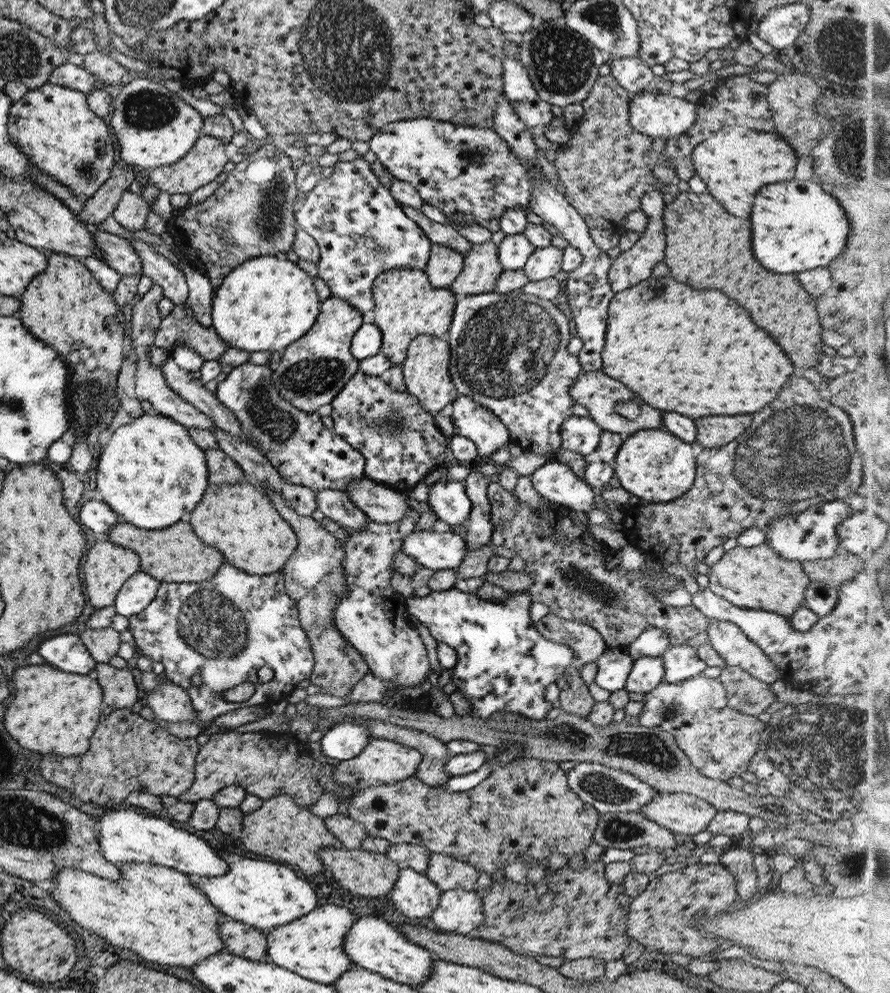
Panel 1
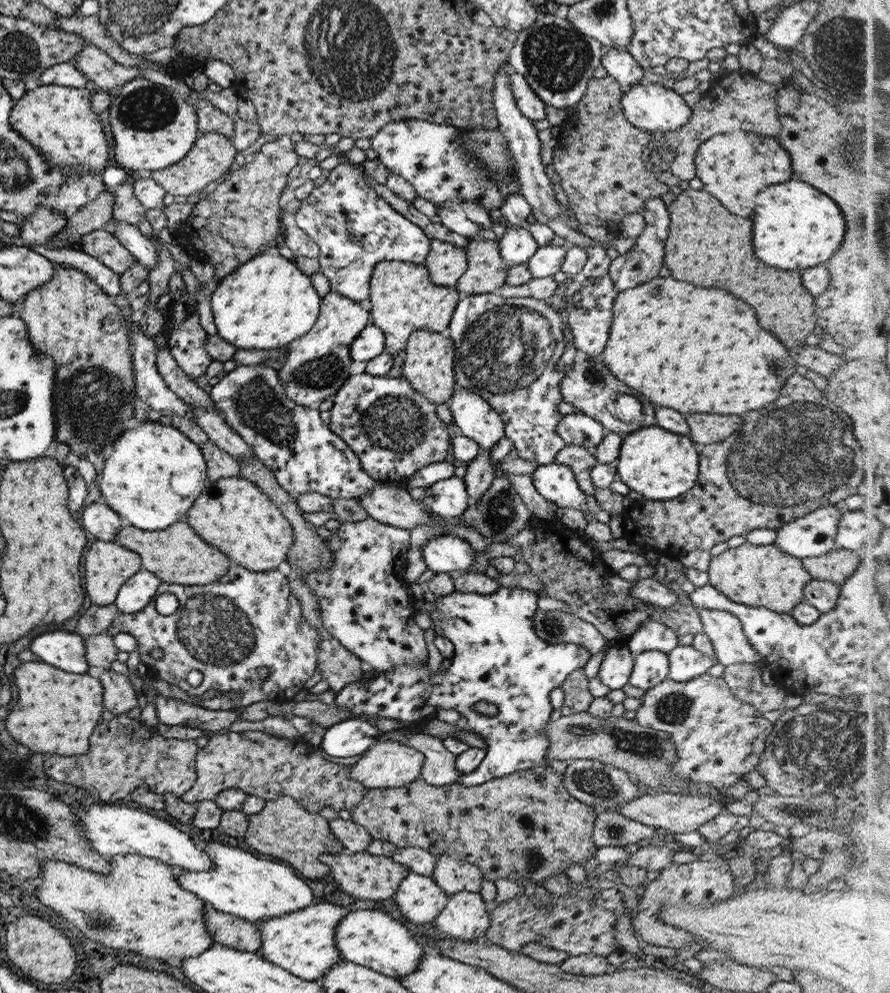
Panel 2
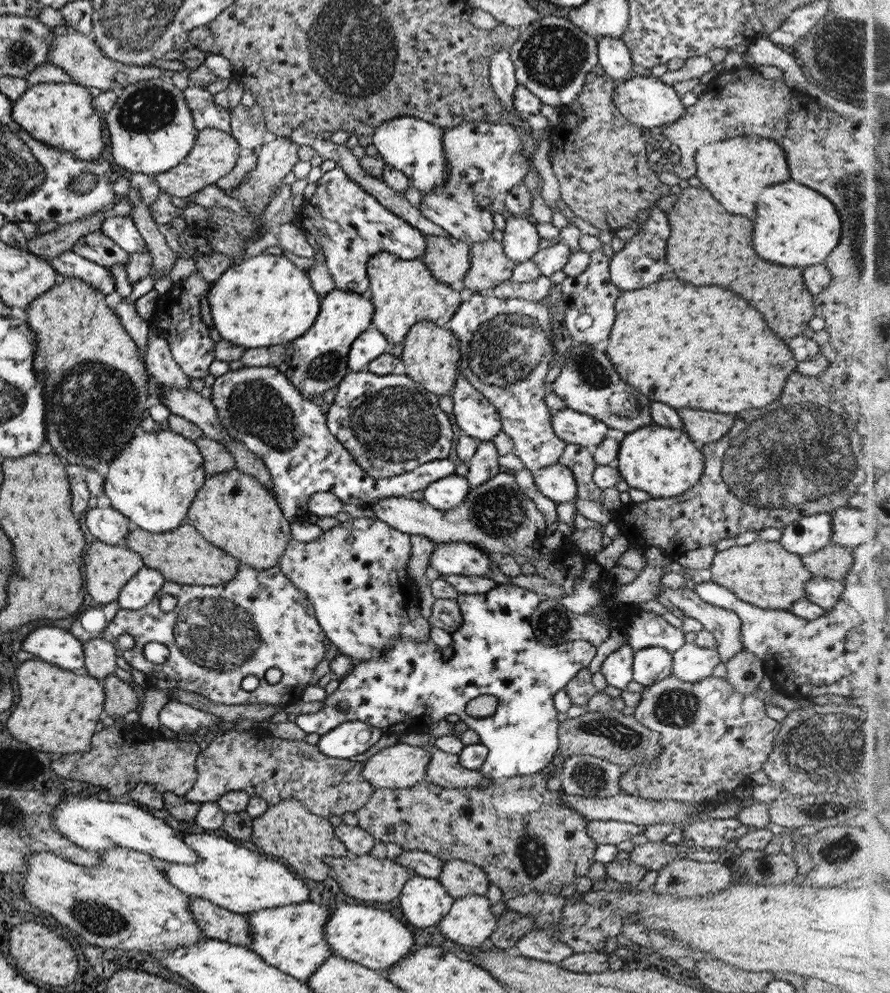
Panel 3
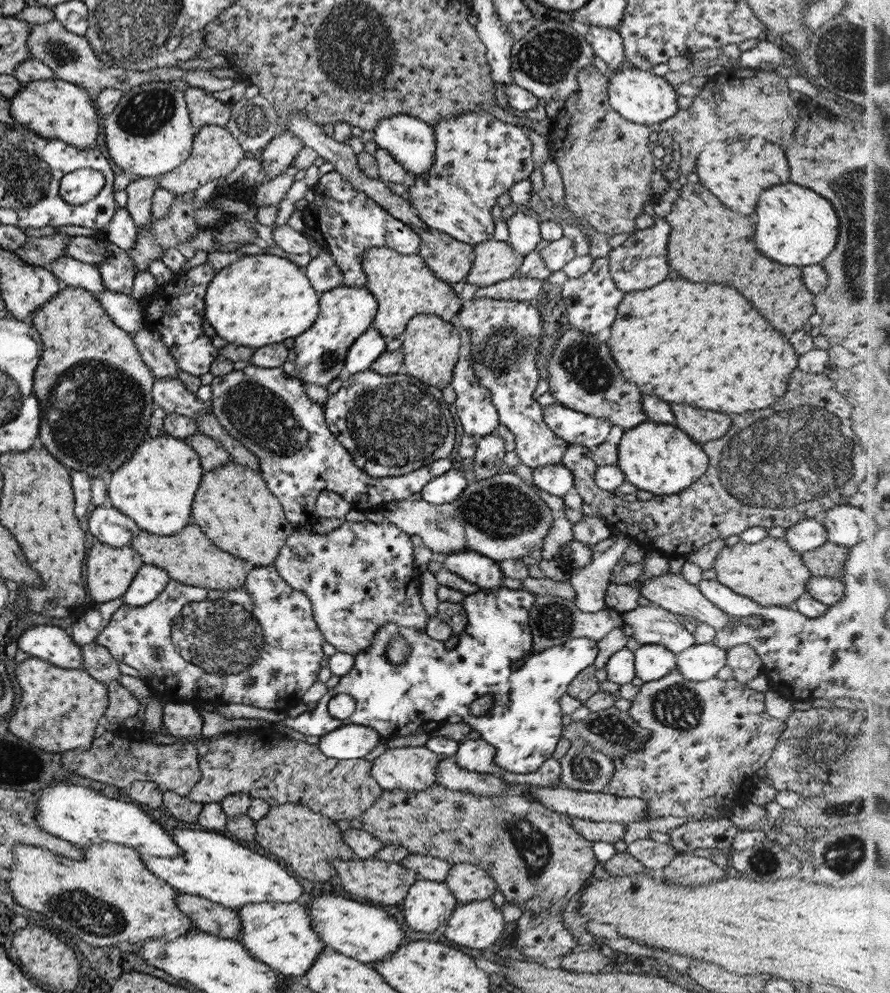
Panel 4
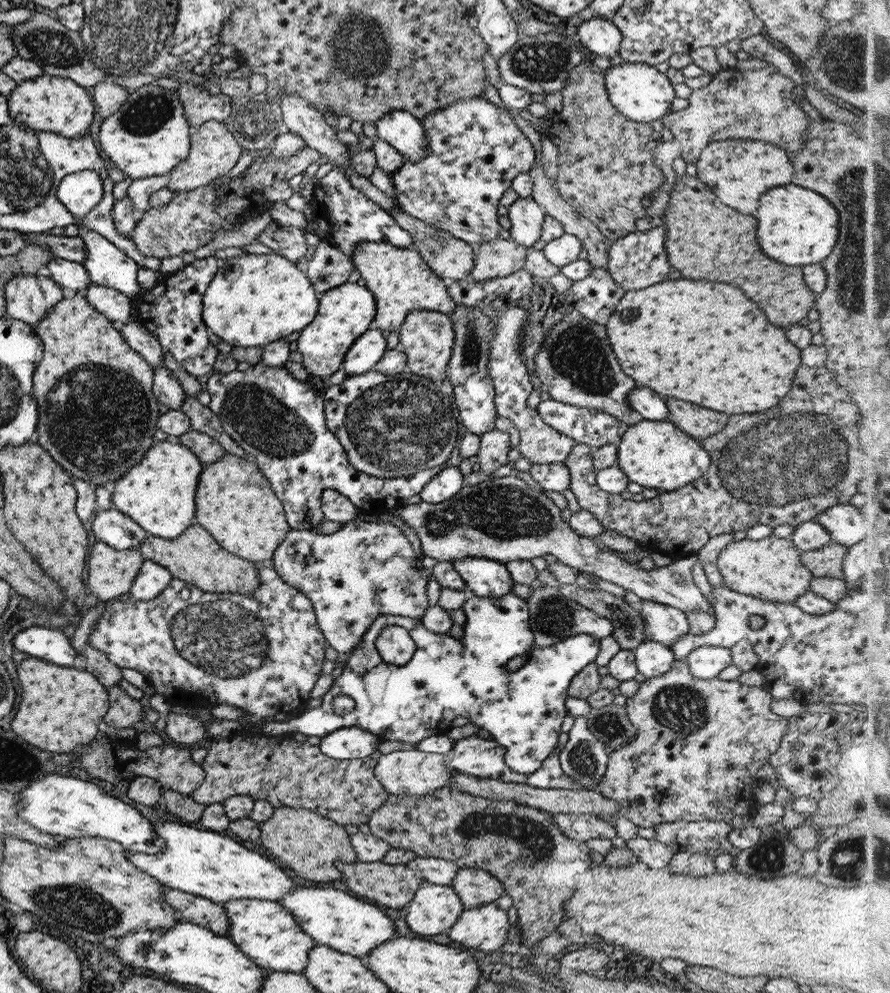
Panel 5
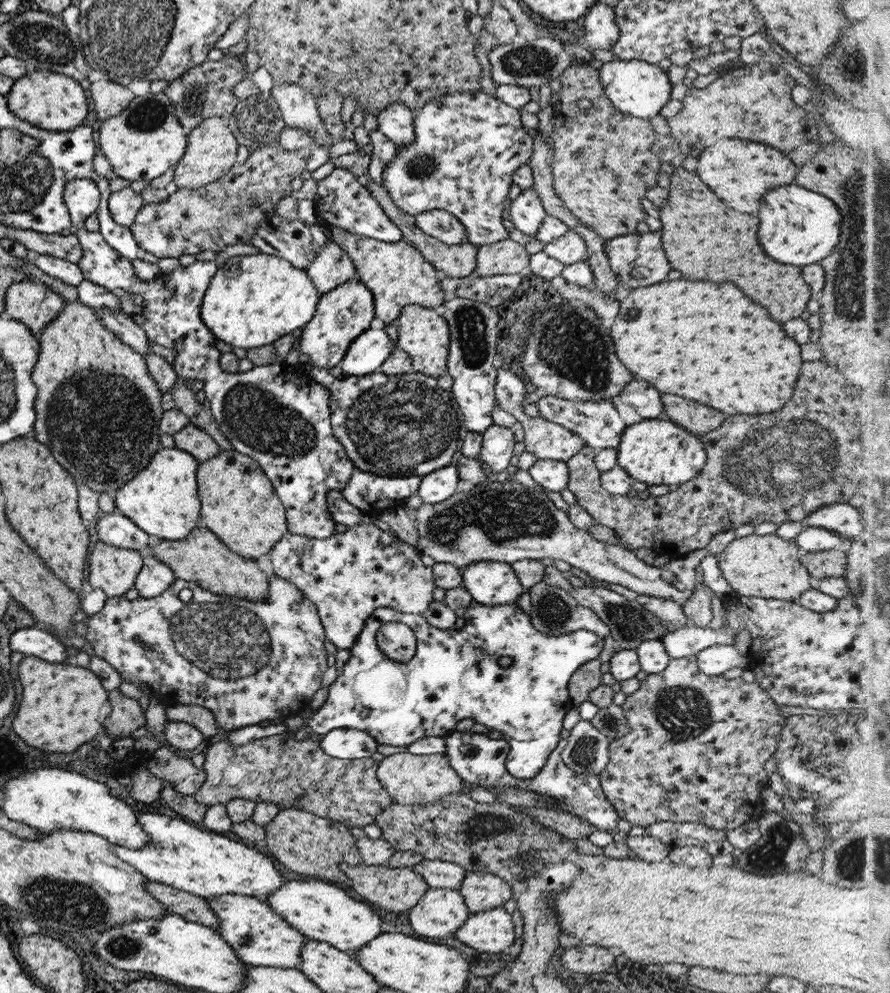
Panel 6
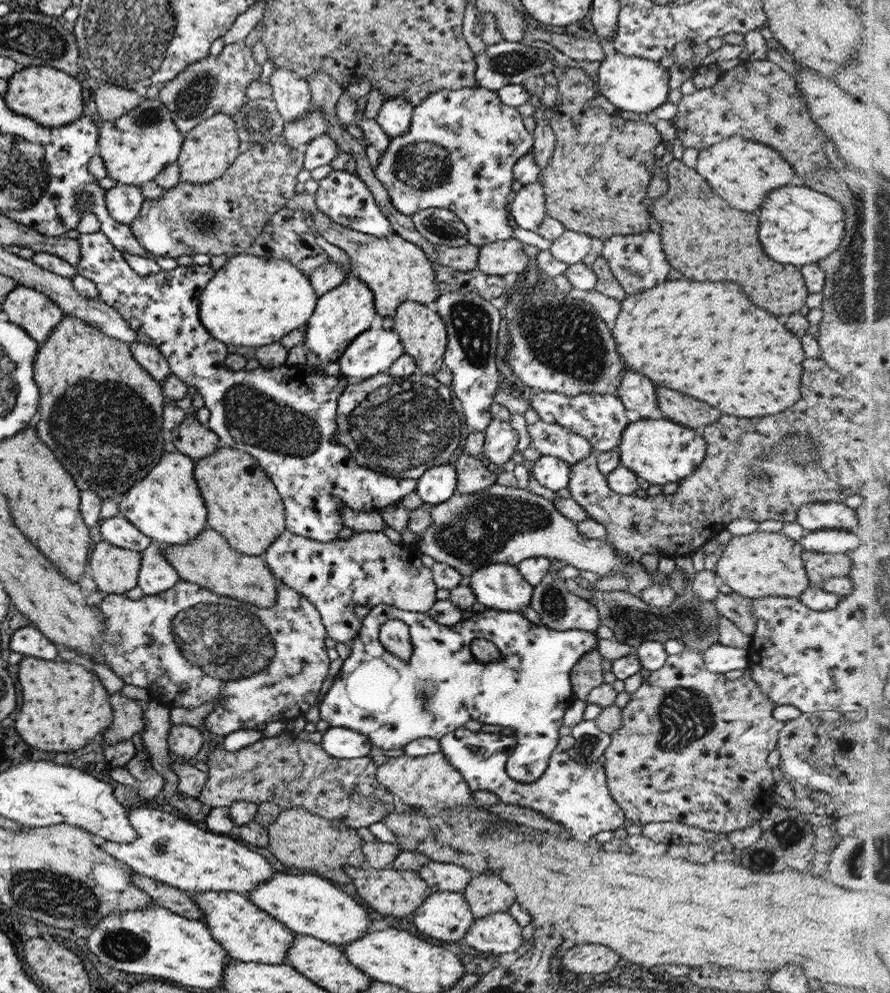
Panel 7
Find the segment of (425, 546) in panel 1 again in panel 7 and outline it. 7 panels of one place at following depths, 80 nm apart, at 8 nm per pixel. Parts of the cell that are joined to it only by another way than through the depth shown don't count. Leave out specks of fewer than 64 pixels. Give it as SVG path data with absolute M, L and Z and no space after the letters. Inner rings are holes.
M491 563L489 566L472 572L464 583L473 591L475 600L489 609L519 613L521 608L530 604L532 586L523 580L514 565Z

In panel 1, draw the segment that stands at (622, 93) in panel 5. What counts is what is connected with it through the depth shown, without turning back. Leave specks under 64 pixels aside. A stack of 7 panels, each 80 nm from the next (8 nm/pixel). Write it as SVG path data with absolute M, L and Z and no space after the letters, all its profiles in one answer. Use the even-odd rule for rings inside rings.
M650 88L632 95L628 102L629 124L655 141L680 137L695 117L695 104L667 93L653 93Z

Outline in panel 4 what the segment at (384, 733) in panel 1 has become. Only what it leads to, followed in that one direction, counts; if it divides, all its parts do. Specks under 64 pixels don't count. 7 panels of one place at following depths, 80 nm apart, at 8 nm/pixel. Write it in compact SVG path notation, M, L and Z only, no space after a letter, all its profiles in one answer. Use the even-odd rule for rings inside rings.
M441 756L435 764L436 783L452 791L465 791L481 796L501 794L510 786L499 776L489 773L475 773L457 767L455 756Z

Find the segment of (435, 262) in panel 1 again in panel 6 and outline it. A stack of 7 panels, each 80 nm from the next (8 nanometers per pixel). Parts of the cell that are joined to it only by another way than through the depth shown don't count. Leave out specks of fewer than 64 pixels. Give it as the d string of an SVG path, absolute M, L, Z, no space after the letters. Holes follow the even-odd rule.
M365 174L362 178L365 182L366 189L370 192L370 195L380 204L383 213L389 217L389 221L393 222L393 225L397 226L397 229L403 236L403 242L409 244L415 248L423 259L431 266L434 266L439 275L447 276L449 278L461 278L468 276L473 269L476 268L475 254L476 247L470 243L461 243L459 245L447 245L438 242L433 236L425 235L421 233L419 228L415 225L415 218L404 214L399 208L397 208L393 201L390 199L388 192L383 189L379 184L371 181L371 179Z

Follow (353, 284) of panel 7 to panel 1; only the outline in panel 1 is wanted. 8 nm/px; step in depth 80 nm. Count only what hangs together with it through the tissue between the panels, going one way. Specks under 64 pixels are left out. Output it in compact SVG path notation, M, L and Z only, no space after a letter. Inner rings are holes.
M333 295L319 302L313 326L285 348L285 354L271 373L271 384L278 395L306 413L315 413L322 404L329 404L356 372L358 361L351 356L349 348L351 337L363 322L361 316L357 309Z

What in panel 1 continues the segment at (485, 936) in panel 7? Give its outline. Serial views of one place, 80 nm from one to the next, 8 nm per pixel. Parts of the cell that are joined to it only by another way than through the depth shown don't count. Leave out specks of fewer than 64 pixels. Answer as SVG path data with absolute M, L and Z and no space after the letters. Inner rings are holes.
M453 888L451 890L442 891L437 906L429 916L429 920L431 920L429 926L438 931L453 932L461 935L469 934L473 928L481 926L481 923L484 922L482 907L483 902L481 898L475 894L475 890L465 891L463 889Z

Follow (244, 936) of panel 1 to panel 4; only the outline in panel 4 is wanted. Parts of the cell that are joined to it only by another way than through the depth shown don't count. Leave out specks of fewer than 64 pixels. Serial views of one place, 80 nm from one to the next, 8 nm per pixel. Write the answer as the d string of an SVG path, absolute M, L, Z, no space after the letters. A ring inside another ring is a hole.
M179 893L176 907L190 918L193 928L229 940L238 940L240 920L235 910L222 907L199 895Z

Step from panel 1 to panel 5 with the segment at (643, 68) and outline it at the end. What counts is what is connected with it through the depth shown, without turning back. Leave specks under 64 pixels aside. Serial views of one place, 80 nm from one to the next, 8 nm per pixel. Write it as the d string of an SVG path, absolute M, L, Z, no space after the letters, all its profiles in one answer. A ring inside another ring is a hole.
M591 18L583 21L576 32L577 39L583 47L594 56L604 58L617 54L621 40L620 30L605 18Z

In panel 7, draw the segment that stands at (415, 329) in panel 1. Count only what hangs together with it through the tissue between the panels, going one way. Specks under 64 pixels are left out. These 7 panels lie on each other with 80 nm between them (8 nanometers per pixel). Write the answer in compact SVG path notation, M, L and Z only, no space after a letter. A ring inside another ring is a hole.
M296 193L291 197L291 206L307 211L323 241L343 250L351 261L352 275L363 282L373 294L374 309L381 318L392 316L403 301L425 305L440 296L434 282L435 273L431 262L411 242L403 240L397 234L387 235L387 238L376 238L339 226L318 211L314 195Z

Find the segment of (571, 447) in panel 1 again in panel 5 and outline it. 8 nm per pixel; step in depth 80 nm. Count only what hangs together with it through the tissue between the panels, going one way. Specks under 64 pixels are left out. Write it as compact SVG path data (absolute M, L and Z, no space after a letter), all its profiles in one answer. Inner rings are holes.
M551 398L539 401L536 411L546 425L571 437L574 444L594 449L618 439L620 422L612 414Z

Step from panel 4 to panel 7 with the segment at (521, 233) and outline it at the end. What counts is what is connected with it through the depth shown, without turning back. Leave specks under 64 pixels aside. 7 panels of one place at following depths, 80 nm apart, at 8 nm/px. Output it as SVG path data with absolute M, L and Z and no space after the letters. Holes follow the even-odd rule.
M539 181L521 187L510 196L508 206L511 218L518 228L536 233L542 218L546 215L544 209L544 190Z

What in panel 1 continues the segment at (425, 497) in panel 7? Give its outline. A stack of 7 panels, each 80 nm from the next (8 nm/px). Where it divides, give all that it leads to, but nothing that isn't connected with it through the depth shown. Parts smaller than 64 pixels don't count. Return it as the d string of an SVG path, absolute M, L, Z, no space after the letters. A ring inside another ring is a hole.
M437 481L430 489L425 502L438 520L448 526L459 526L469 514L471 502L460 481Z

